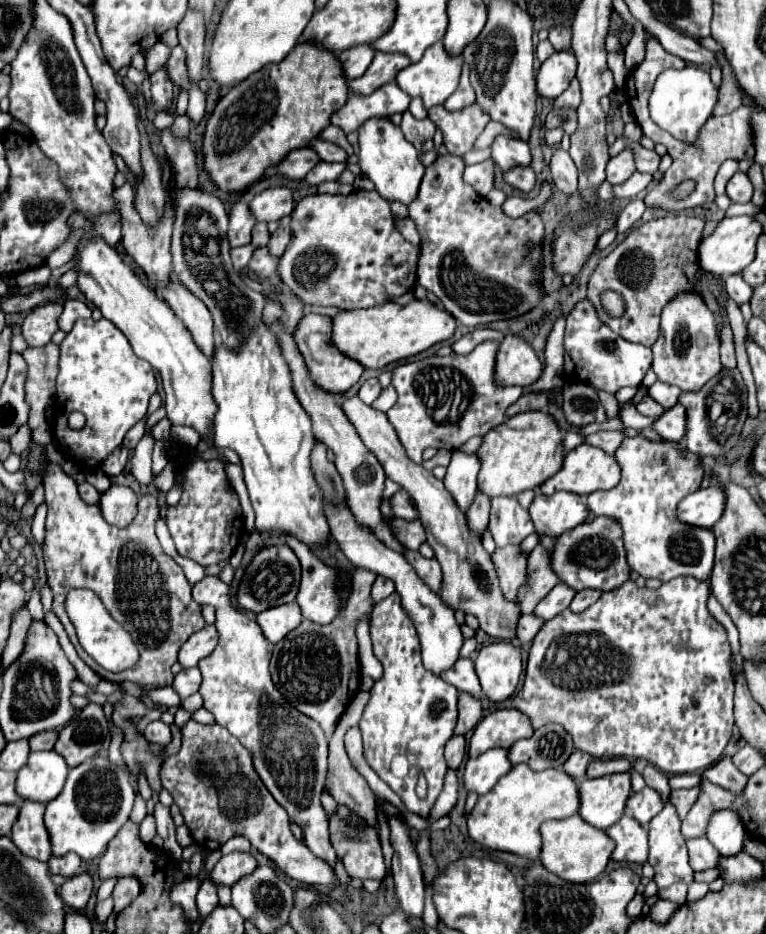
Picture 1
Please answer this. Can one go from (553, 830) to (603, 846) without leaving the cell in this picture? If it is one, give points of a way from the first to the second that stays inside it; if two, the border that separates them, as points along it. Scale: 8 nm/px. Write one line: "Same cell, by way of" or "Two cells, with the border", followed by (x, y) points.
Same cell, by way of (568, 828)

